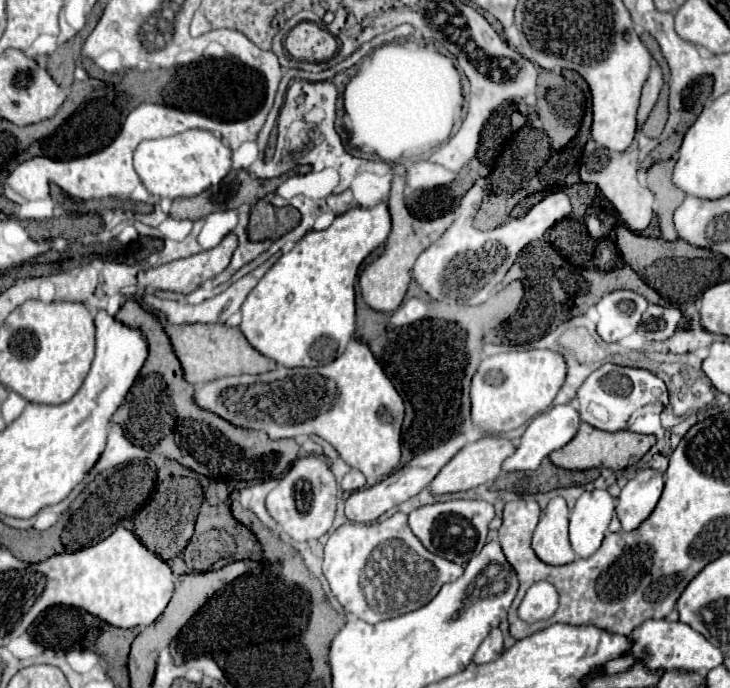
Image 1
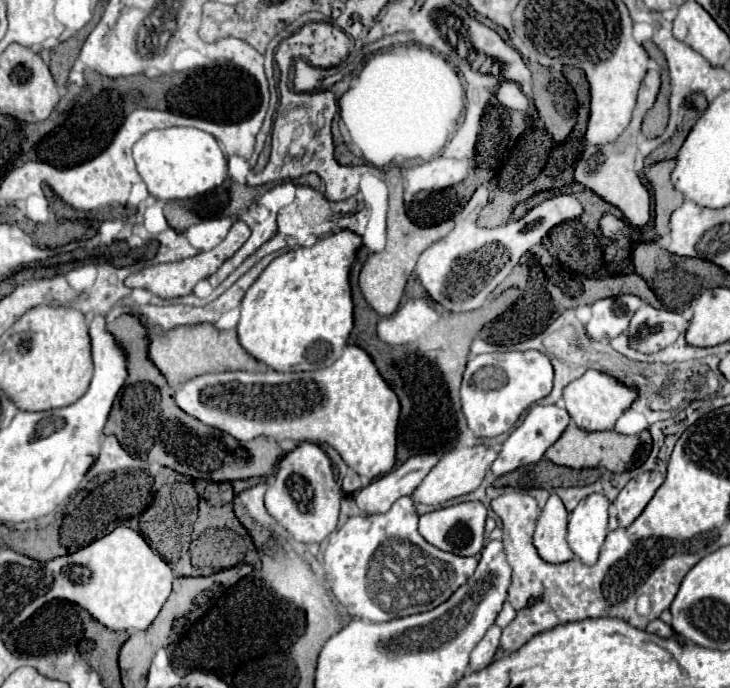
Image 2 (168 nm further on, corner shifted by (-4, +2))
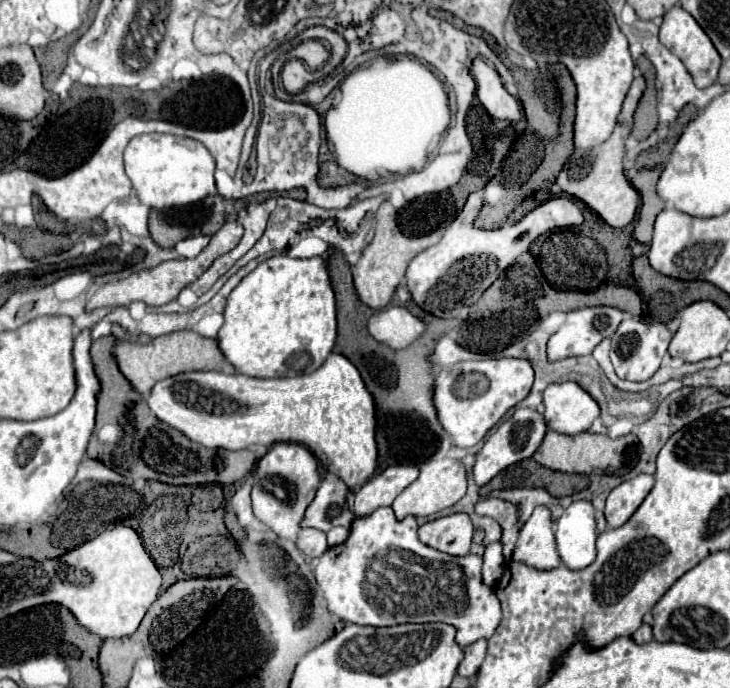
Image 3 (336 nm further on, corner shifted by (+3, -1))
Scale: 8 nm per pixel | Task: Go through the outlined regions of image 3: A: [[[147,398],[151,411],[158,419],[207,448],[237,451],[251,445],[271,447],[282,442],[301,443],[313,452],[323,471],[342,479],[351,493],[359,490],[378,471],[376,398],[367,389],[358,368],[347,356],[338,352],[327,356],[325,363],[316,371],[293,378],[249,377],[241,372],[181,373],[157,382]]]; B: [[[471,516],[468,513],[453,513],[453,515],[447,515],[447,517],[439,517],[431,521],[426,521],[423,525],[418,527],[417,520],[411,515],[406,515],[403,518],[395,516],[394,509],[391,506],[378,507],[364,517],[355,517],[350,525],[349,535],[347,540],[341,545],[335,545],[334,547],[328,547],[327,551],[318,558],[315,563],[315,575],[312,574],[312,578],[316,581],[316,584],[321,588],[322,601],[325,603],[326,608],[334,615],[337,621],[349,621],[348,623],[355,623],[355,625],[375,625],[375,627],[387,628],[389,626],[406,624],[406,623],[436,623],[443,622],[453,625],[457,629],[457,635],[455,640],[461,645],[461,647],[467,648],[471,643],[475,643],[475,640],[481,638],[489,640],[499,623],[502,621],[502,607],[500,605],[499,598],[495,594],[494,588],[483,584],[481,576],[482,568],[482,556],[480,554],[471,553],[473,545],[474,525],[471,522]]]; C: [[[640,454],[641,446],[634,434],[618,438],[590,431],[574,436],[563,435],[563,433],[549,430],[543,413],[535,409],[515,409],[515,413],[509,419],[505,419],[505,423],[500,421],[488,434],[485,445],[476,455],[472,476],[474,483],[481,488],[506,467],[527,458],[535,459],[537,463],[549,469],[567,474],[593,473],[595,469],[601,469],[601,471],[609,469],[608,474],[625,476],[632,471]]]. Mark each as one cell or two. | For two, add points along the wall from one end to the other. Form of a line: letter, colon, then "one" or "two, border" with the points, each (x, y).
A: one
B: two, border (418, 527), (416, 534), (427, 545), (453, 555), (470, 553)
C: two, border (549, 430), (542, 438), (532, 457)

